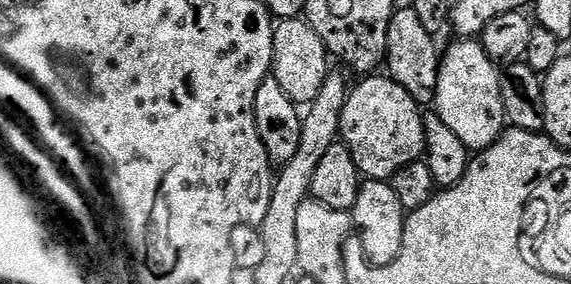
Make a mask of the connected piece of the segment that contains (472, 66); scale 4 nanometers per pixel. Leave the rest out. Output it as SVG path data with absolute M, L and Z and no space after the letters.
M456 40L449 50L443 51L438 72L438 92L434 112L454 131L454 136L466 144L470 152L490 148L506 129L500 91L501 71L486 56L483 46L476 40Z

